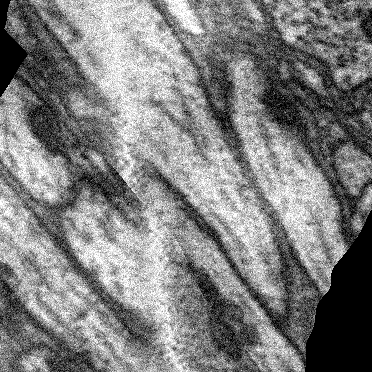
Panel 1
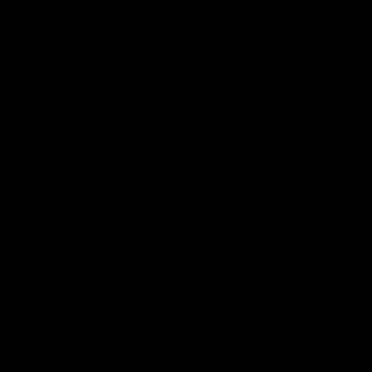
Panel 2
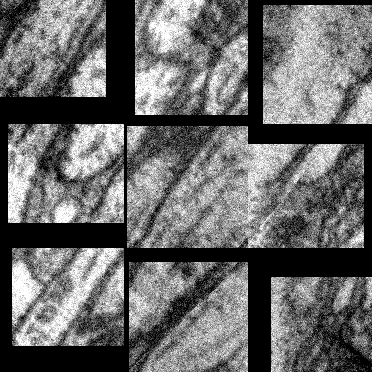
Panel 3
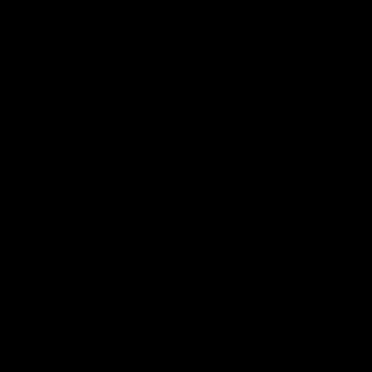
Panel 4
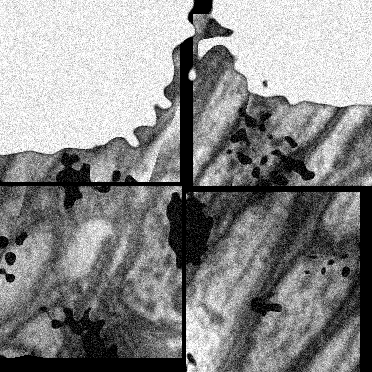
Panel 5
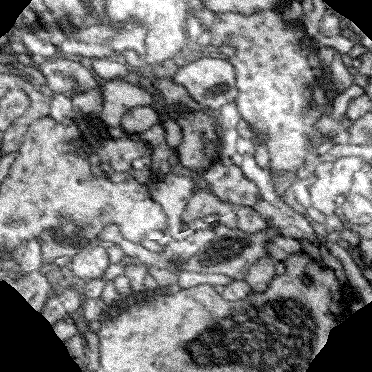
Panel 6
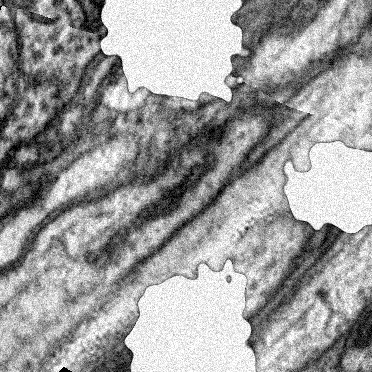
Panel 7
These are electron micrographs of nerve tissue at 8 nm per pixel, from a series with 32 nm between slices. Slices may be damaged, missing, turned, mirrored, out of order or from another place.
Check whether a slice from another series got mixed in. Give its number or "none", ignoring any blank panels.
6

